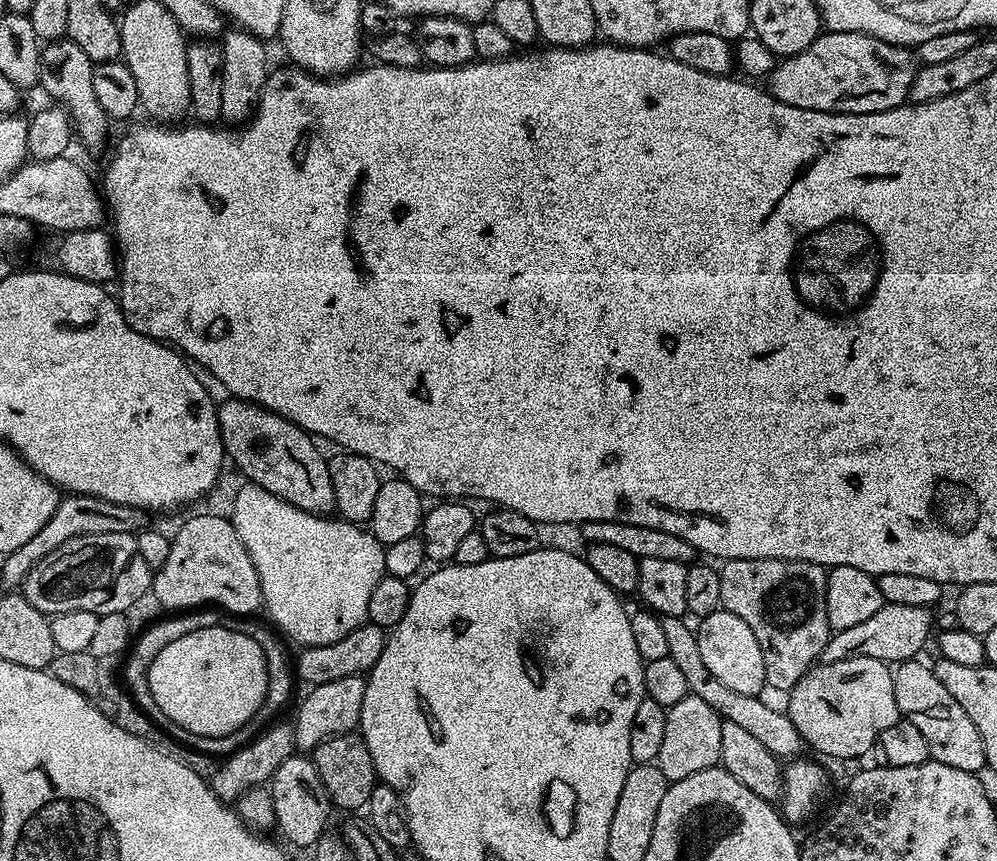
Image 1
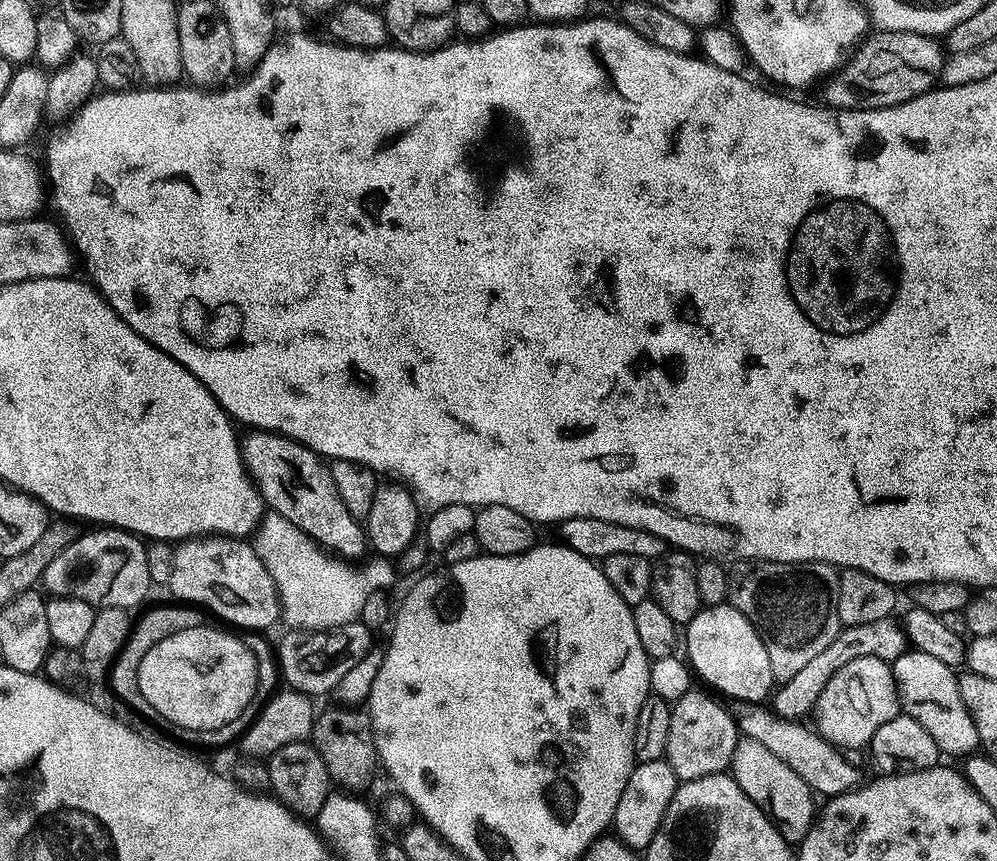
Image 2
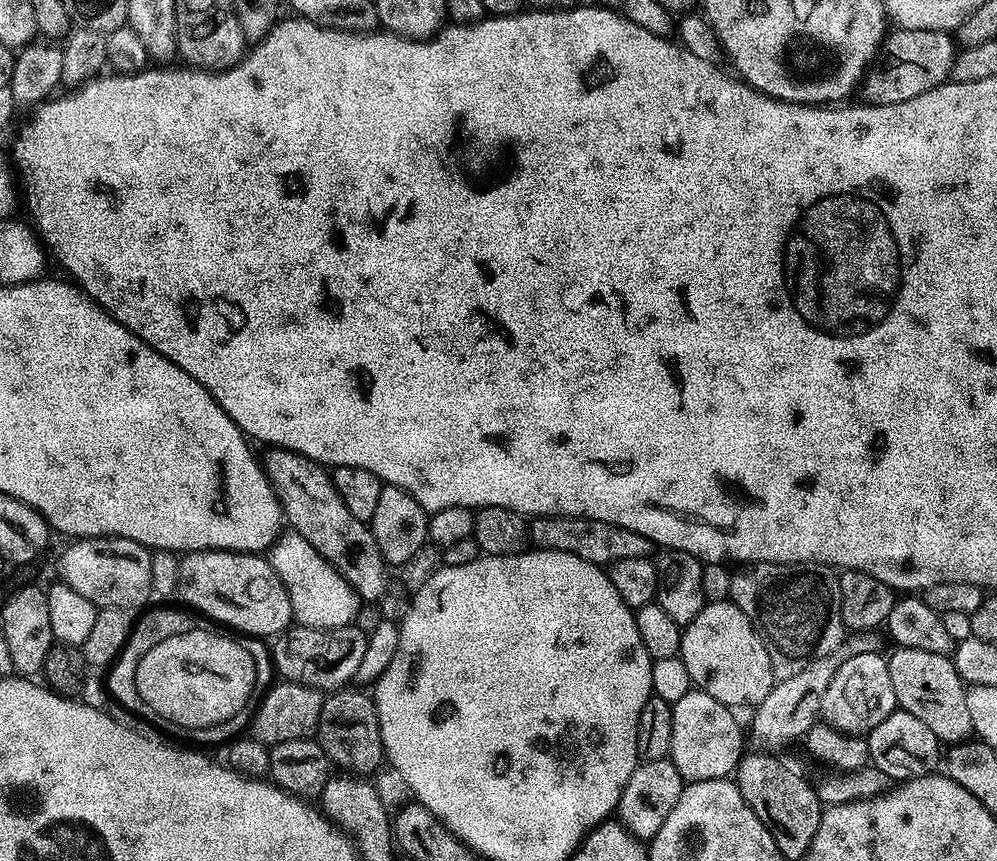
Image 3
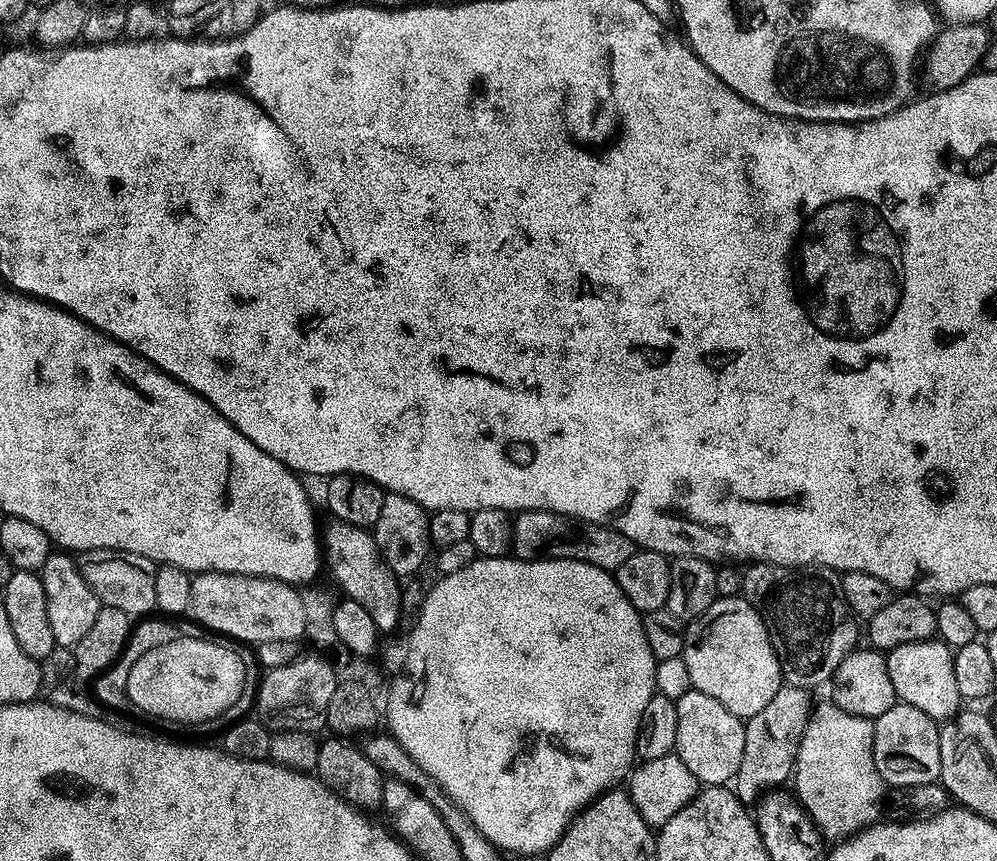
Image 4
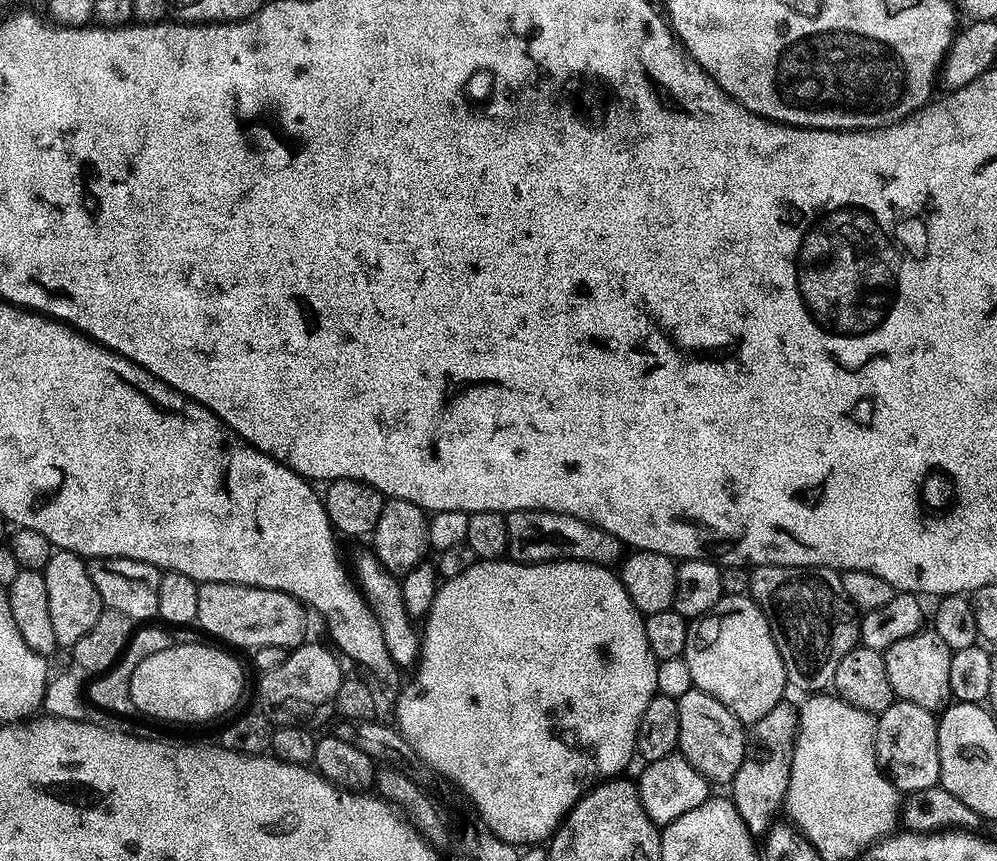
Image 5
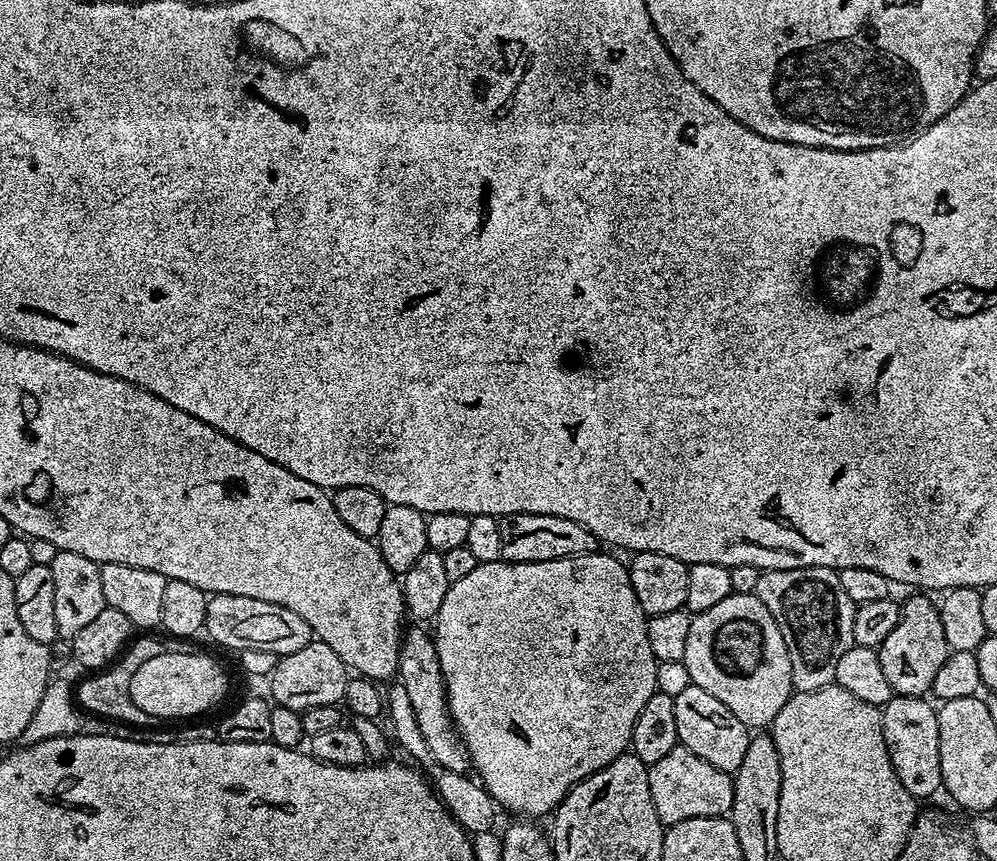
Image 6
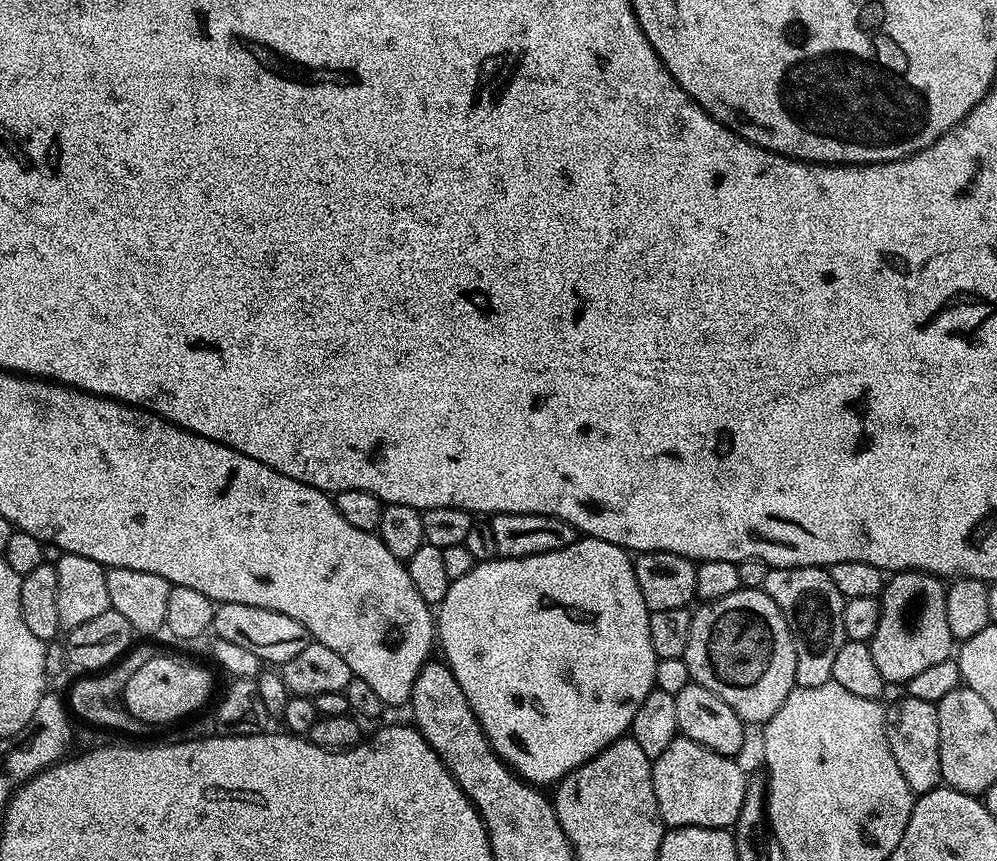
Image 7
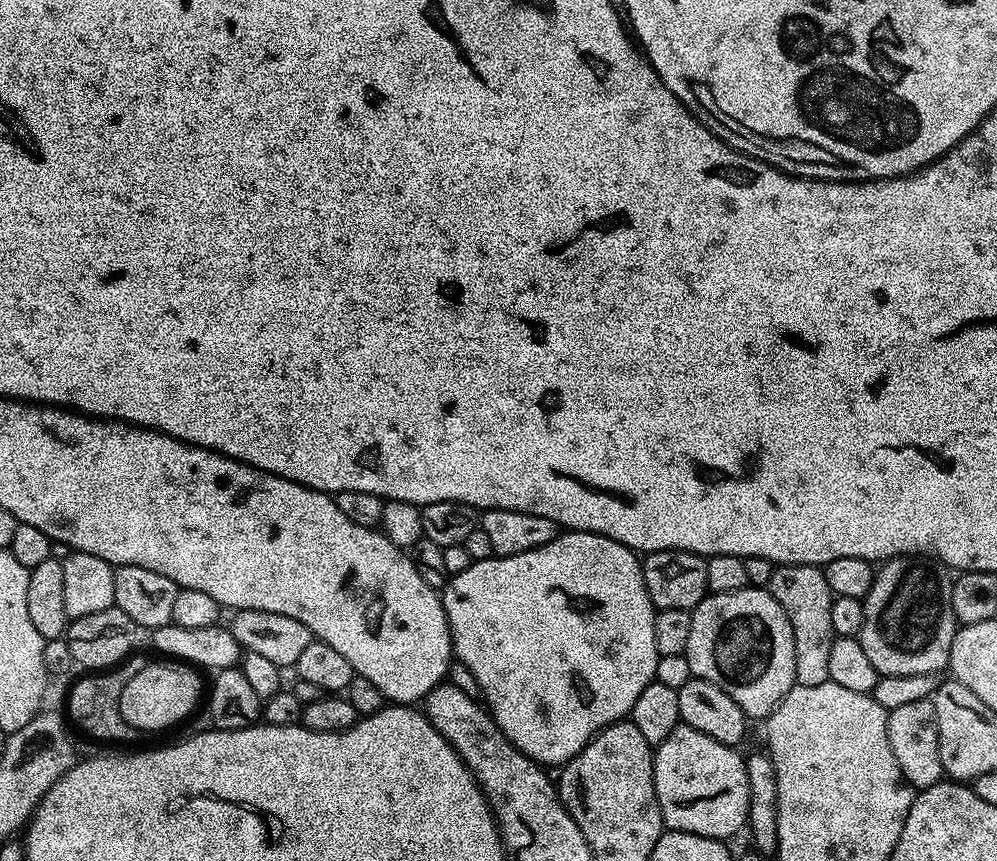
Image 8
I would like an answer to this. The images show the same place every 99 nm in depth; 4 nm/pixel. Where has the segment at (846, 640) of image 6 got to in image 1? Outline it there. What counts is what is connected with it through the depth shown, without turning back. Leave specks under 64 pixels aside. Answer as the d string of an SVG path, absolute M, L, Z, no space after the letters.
M729 560L719 569L722 582L722 608L730 614L738 614L750 630L754 630L754 638L758 638L758 646L762 650L764 659L764 682L769 689L787 694L792 687L804 677L805 674L823 657L824 650L828 646L830 629L826 618L826 586L828 585L828 572L823 564L811 564L805 560Z

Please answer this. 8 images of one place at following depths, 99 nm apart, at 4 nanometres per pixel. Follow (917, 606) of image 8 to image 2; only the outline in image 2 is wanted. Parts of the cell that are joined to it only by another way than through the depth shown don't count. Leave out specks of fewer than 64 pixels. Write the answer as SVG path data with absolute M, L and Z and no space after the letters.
M915 650L904 652L891 661L891 665L903 715L914 718L914 722L922 725L945 757L967 758L973 755L981 747L981 743L974 718L970 710L966 710L966 702L962 702L957 673L946 666L946 662Z

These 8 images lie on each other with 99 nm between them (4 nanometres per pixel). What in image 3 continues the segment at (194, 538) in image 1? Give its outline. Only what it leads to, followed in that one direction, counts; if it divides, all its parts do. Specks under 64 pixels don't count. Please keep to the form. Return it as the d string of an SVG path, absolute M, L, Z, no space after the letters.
M219 550L187 553L180 561L178 596L189 609L248 636L275 638L294 620L286 586L260 554Z

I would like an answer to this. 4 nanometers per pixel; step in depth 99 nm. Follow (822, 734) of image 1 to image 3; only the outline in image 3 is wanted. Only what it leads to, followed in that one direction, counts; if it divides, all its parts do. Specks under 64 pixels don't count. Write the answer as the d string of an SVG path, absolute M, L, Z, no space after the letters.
M860 652L848 657L834 674L820 707L820 716L831 727L849 734L867 734L878 722L890 718L898 705L890 682L887 659L876 652Z

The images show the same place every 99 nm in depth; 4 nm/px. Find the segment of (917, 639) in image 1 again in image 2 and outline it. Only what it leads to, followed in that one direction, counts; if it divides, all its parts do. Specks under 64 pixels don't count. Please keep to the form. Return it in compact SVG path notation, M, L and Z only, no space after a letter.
M896 618L866 622L862 626L841 627L837 636L825 648L818 650L818 654L814 654L814 658L810 658L810 662L806 662L803 670L798 670L798 674L794 674L794 678L783 681L775 689L770 700L771 707L780 716L787 717L788 720L800 720L804 718L807 712L809 715L809 712L813 709L816 696L823 690L824 684L829 678L838 670L842 670L842 666L854 662L854 658L870 658L873 656L891 662L904 652L909 651L909 648L905 625L901 621L899 624Z

